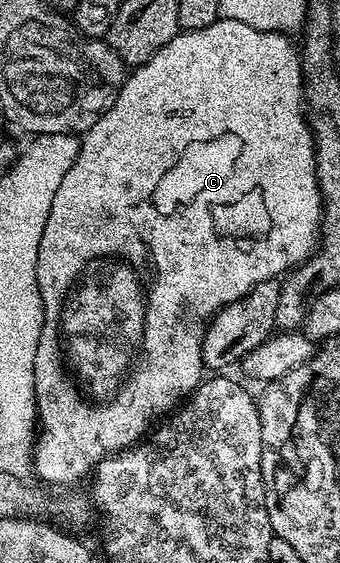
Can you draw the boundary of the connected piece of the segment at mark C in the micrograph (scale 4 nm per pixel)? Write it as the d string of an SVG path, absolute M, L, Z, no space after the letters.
M223 17L214 20L210 25L206 25L206 29L181 30L180 34L175 35L165 47L158 49L158 53L154 53L154 57L150 57L150 61L146 61L140 67L135 68L125 78L114 105L110 105L108 112L90 130L83 132L80 139L80 152L74 161L74 165L70 165L70 173L66 173L66 177L62 177L62 186L58 188L58 193L54 193L54 205L50 205L50 217L46 217L46 229L42 229L42 245L38 245L38 285L40 286L40 296L44 306L44 328L40 334L38 353L36 354L38 438L34 448L34 471L35 474L40 474L46 482L76 483L79 479L85 478L84 480L87 480L103 459L115 455L118 451L126 451L130 447L137 446L153 430L154 424L177 410L205 378L206 368L202 357L202 345L204 344L204 331L208 328L208 324L212 322L212 317L217 315L226 305L246 297L250 293L250 289L262 285L262 281L279 280L292 268L305 263L312 252L316 250L320 242L320 218L322 217L324 204L320 202L320 185L316 176L316 150L312 144L312 132L308 129L306 108L302 102L304 93L302 55L297 44L295 47L288 39L291 38L279 31L254 29L242 21L234 21Z

